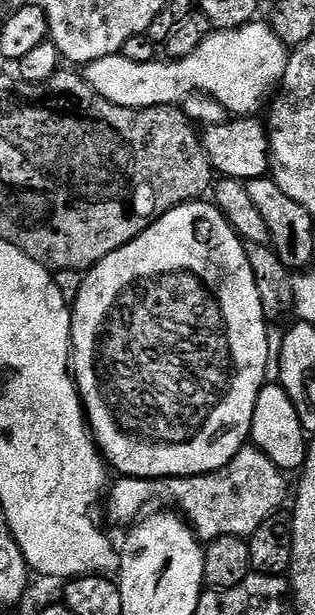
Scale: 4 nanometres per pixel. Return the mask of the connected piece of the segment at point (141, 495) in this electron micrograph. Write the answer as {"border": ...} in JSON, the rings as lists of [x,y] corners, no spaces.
{"border":[[[246,446],[239,454],[235,454],[231,462],[227,462],[227,466],[207,474],[164,478],[121,476],[114,484],[112,481],[103,500],[103,509],[111,523],[132,526],[146,513],[160,512],[164,506],[180,513],[202,542],[224,536],[247,538],[255,534],[255,530],[259,530],[267,518],[286,507],[285,499],[288,496],[290,499],[291,484],[285,480],[288,480],[286,473],[277,468],[267,454]]]}

